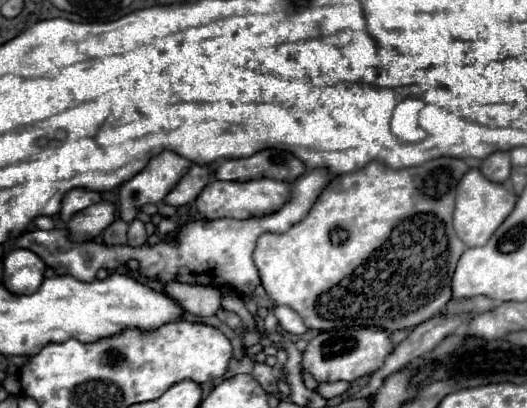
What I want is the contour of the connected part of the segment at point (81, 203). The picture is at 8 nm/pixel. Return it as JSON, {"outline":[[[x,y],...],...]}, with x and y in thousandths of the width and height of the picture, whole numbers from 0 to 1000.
{"outline":[[[140,461],[133,466],[121,490],[118,490],[118,515],[114,515],[114,539],[125,549],[144,520],[167,510],[171,500],[190,495],[190,475],[186,471],[171,471],[171,466],[156,466],[156,461]]]}

